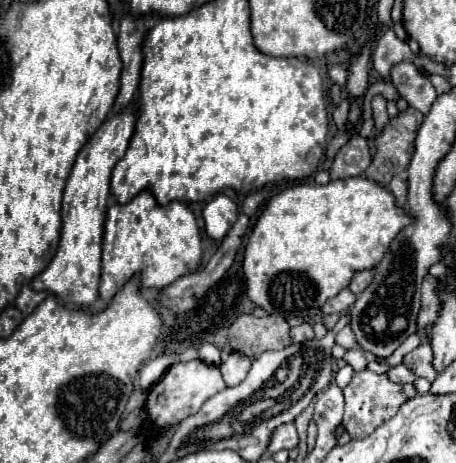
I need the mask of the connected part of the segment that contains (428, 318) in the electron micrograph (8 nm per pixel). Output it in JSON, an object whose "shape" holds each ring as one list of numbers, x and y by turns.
{"shape":[[426,276,424,284,422,284,422,306,418,312,418,326,428,326,434,324,438,318,438,310,440,310,440,300,434,294,438,286,438,280,434,276]]}

